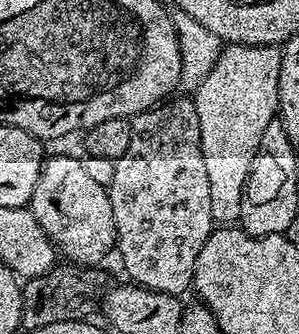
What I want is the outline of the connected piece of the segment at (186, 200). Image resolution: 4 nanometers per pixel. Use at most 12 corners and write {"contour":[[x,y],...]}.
{"contour":[[191,98],[130,120],[107,189],[135,285],[183,295],[214,229]]}

